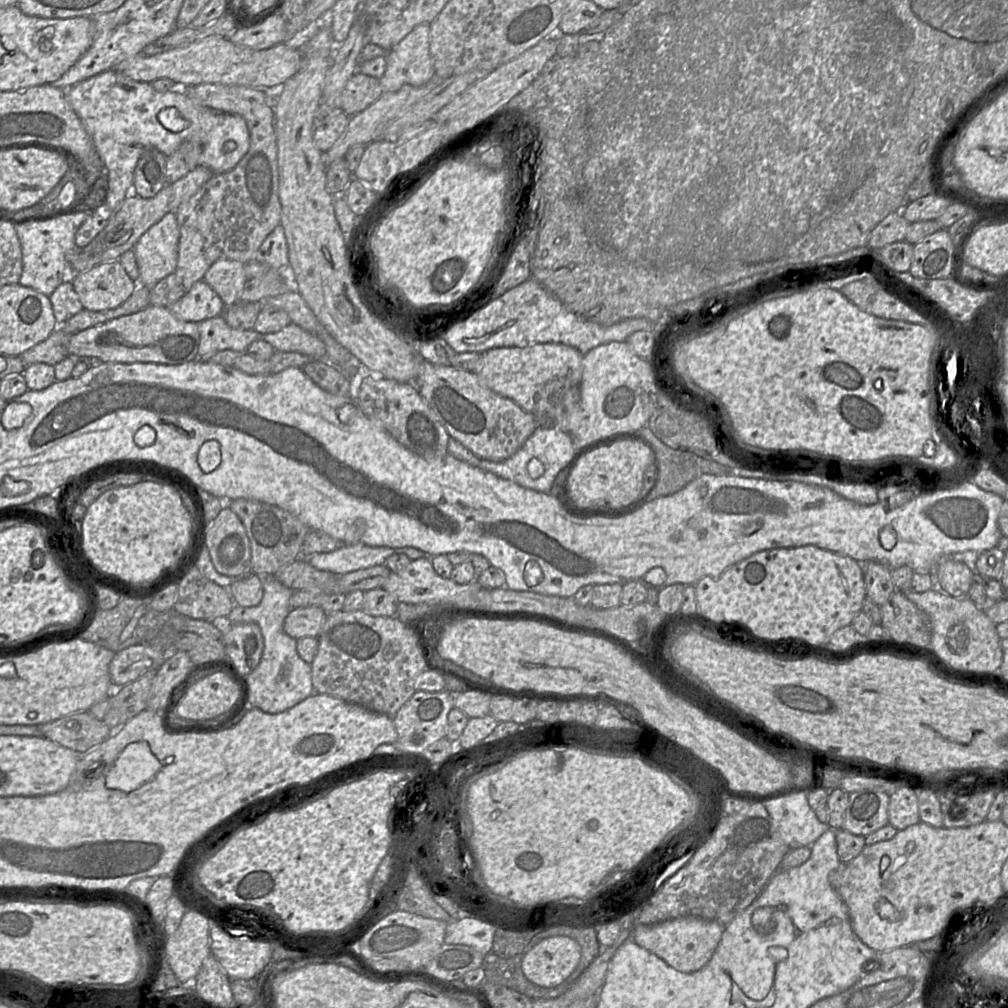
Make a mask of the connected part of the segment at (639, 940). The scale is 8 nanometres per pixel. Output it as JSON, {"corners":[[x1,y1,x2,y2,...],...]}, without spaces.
{"corners":[[683,916,668,919,654,925,636,925,632,940,644,949,656,954,680,972,695,972,705,966,716,950,724,925,701,917]]}

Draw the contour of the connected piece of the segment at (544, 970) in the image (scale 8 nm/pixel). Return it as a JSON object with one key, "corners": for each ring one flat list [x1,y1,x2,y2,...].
{"corners":[[551,936,532,947,521,961,524,976,532,983,553,988,564,982,581,958,580,945,568,936]]}

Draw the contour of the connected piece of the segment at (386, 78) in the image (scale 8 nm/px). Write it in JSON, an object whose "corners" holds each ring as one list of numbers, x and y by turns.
{"corners":[[430,23,417,25,387,52,387,66,380,83,384,92,395,92,405,84,422,86,435,75,430,52]]}

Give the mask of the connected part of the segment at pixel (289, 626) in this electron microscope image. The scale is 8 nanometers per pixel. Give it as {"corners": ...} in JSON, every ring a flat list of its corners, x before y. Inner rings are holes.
{"corners":[[319,606,292,609,283,624,284,632,295,640,302,637,318,637,327,613]]}

